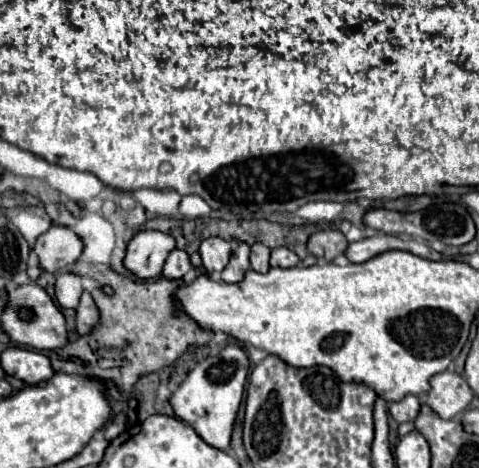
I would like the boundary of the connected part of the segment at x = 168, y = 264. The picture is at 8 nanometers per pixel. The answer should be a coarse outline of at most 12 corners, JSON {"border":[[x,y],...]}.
{"border":[[173,249],[165,261],[163,277],[183,279],[191,269],[189,255]]}

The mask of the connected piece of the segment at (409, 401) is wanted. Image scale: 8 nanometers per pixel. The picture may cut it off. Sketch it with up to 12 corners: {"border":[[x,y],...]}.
{"border":[[407,395],[391,403],[389,413],[397,423],[415,421],[419,397]]}

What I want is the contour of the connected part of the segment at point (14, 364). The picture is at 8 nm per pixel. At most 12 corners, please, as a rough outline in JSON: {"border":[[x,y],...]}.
{"border":[[11,347],[1,367],[27,385],[53,377],[49,359],[33,349]]}

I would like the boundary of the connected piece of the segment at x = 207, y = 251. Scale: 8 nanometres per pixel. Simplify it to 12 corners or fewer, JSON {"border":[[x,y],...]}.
{"border":[[209,237],[199,253],[207,271],[223,271],[231,257],[231,243]]}

